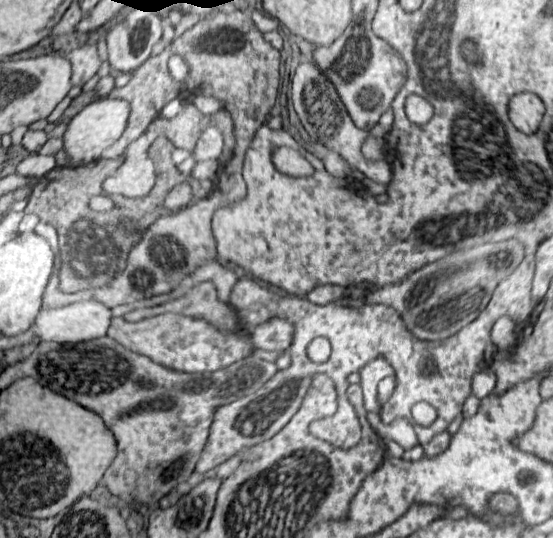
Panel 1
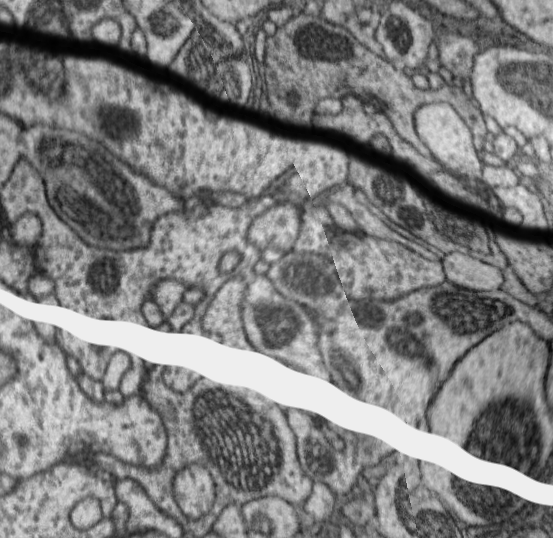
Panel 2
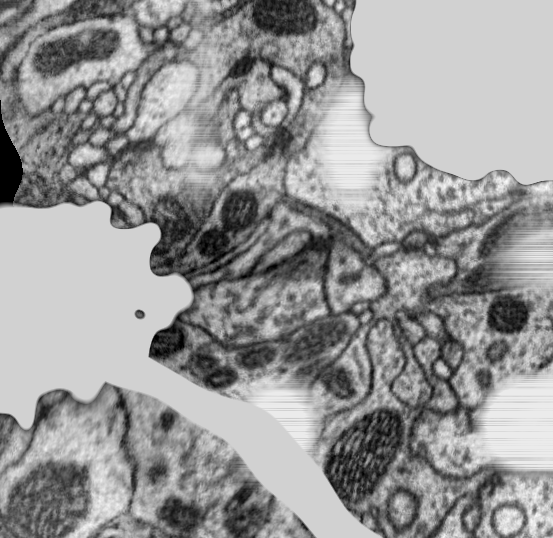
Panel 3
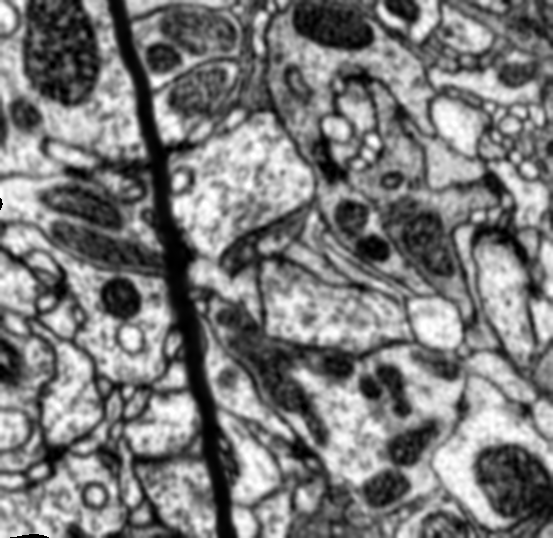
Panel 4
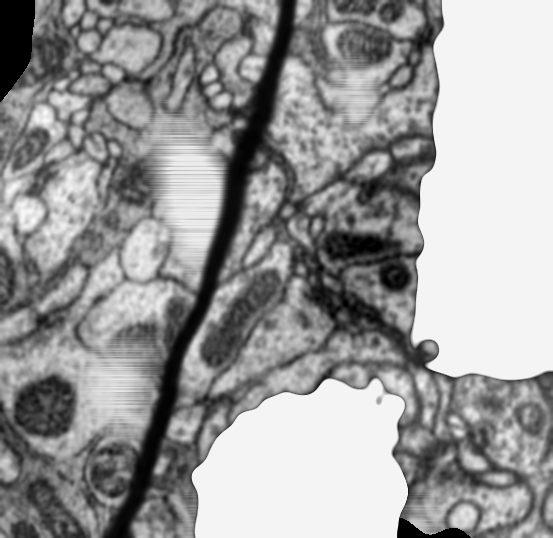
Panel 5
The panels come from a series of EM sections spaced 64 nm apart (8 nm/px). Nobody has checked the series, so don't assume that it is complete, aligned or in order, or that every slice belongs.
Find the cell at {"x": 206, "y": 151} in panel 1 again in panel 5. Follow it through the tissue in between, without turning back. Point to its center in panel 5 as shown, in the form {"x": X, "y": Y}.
{"x": 255, "y": 68}

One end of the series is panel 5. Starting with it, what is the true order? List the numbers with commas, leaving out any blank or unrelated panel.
5, 4, 3, 2, 1

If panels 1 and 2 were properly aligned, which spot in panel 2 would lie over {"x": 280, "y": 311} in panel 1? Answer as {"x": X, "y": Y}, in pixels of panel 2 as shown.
{"x": 277, "y": 206}

